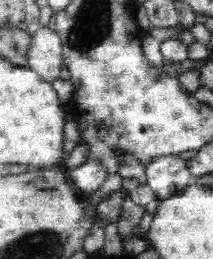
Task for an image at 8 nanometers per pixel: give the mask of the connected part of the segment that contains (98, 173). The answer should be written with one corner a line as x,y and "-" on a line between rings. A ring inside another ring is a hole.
88,157
81,165
69,170
69,179
75,190
91,194
95,192
106,177
109,171
99,157

